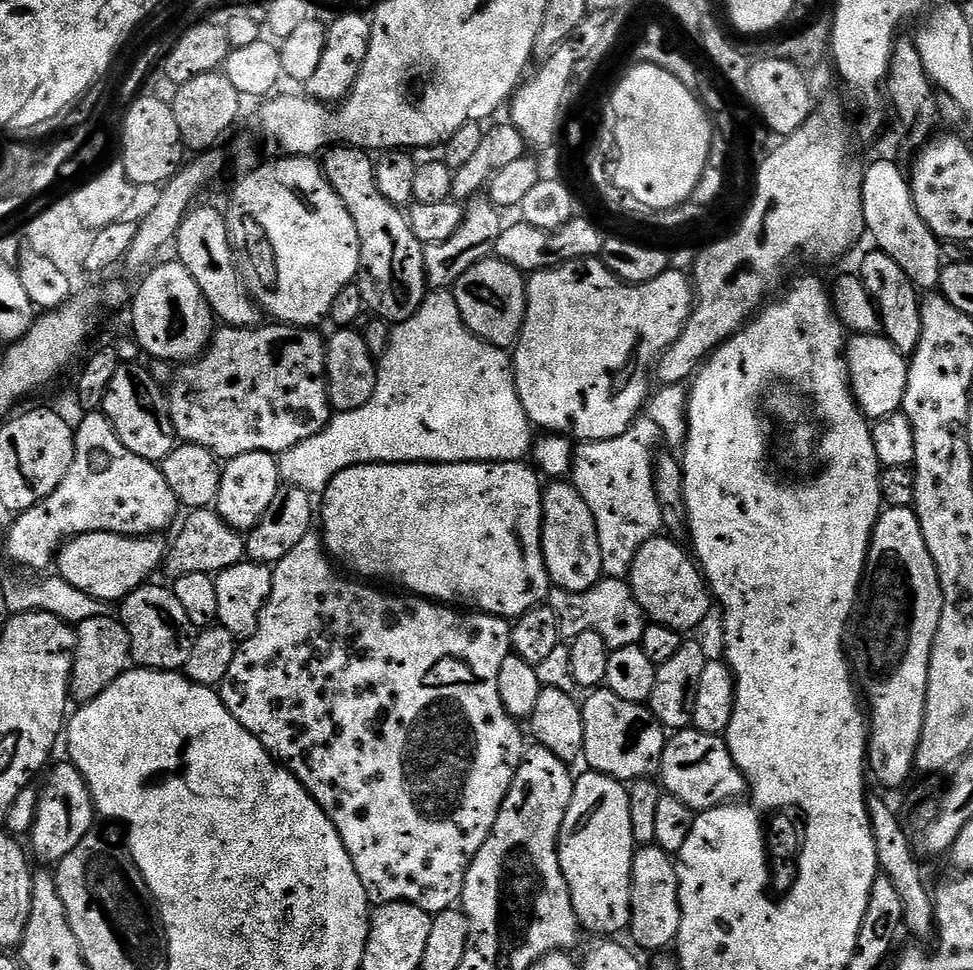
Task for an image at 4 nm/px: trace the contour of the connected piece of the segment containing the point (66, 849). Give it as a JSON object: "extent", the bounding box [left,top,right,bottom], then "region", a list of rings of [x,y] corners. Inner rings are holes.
{"extent":[30,763,98,866],"region":[[[53,763],[52,773],[50,768],[47,775],[43,777],[44,789],[41,787],[38,792],[36,817],[30,833],[33,848],[31,851],[34,856],[36,851],[38,859],[49,860],[49,865],[52,866],[59,864],[62,858],[66,858],[66,854],[70,854],[70,850],[74,850],[74,846],[78,846],[78,842],[82,842],[82,838],[86,838],[86,834],[94,827],[94,821],[98,816],[84,776],[75,764],[63,763]]]}

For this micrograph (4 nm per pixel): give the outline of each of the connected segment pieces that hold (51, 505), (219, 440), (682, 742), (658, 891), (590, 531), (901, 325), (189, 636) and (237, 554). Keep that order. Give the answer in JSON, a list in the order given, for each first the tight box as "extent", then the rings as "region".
[{"extent":[8,410,181,574],"region":[[[88,410],[83,413],[84,417],[80,420],[80,425],[75,425],[74,431],[76,434],[76,441],[74,442],[74,462],[70,462],[70,470],[66,470],[66,478],[62,478],[62,482],[58,486],[58,490],[54,490],[54,494],[50,494],[42,502],[38,502],[30,510],[19,513],[15,517],[16,520],[12,524],[12,529],[8,532],[8,556],[16,564],[21,564],[24,568],[33,568],[33,573],[40,574],[45,570],[43,568],[53,567],[54,561],[57,559],[58,553],[73,536],[81,536],[87,532],[113,532],[119,536],[152,536],[153,534],[164,534],[172,523],[175,525],[176,512],[181,511],[181,506],[174,498],[174,490],[170,490],[170,486],[166,483],[163,471],[153,461],[146,458],[138,458],[138,454],[130,454],[130,450],[126,450],[126,446],[122,446],[122,442],[118,438],[118,434],[114,430],[112,423],[108,421],[108,417],[100,410]]]},{"extent":[166,322,330,461],"region":[[[279,322],[266,324],[254,328],[217,327],[203,353],[181,367],[184,369],[166,392],[177,441],[206,446],[218,458],[230,461],[247,452],[285,452],[327,426],[330,405],[325,337],[310,328],[293,328]]]},{"extent":[658,727,746,814],"region":[[[693,727],[677,731],[667,737],[664,753],[660,759],[658,780],[667,795],[678,798],[678,802],[686,802],[686,806],[690,806],[697,814],[709,812],[711,808],[719,808],[721,804],[735,801],[743,797],[740,795],[745,795],[746,792],[744,776],[730,754],[727,739],[723,735],[706,734]]]},{"extent":[631,846,680,954],"region":[[[655,846],[637,847],[632,858],[632,932],[631,943],[651,954],[668,950],[675,945],[680,925],[678,878],[673,857]]]},{"extent":[540,482,604,592],"region":[[[552,482],[543,489],[544,513],[542,514],[542,534],[540,545],[544,551],[544,561],[549,581],[557,589],[570,592],[584,592],[594,587],[604,576],[602,570],[602,550],[598,546],[598,526],[590,506],[578,494],[570,482]]]},{"extent":[858,250,922,358],"region":[[[871,250],[864,256],[860,264],[858,275],[870,298],[875,302],[880,311],[880,327],[883,335],[906,358],[911,357],[912,351],[918,346],[918,338],[922,338],[922,314],[920,313],[921,293],[906,276],[902,267],[894,259],[882,251]]]},{"extent":[119,582,198,672],"region":[[[149,582],[125,596],[119,605],[119,619],[132,639],[132,664],[159,672],[179,672],[190,662],[190,650],[198,635],[190,618],[178,602],[173,589]]]},{"extent":[162,508,246,578],"region":[[[193,508],[179,525],[180,533],[176,541],[170,544],[166,552],[166,559],[162,565],[163,575],[177,578],[195,572],[219,574],[230,566],[241,563],[246,556],[246,536],[241,529],[230,527],[216,511],[211,508]]]}]

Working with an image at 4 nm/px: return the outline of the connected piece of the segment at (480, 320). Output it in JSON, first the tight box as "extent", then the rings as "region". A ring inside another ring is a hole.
{"extent":[454,258,528,350],"region":[[[495,258],[479,260],[473,268],[466,270],[466,274],[462,274],[462,278],[458,278],[454,291],[464,324],[477,338],[505,350],[515,345],[528,305],[525,273]]]}

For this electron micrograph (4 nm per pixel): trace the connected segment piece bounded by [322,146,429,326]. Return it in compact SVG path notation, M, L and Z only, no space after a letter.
M336 146L322 156L324 176L342 198L360 235L360 275L358 283L364 306L373 317L389 325L401 324L422 306L429 291L424 269L425 245L414 238L408 217L397 205L382 198L376 181L376 165L369 153L359 148Z

